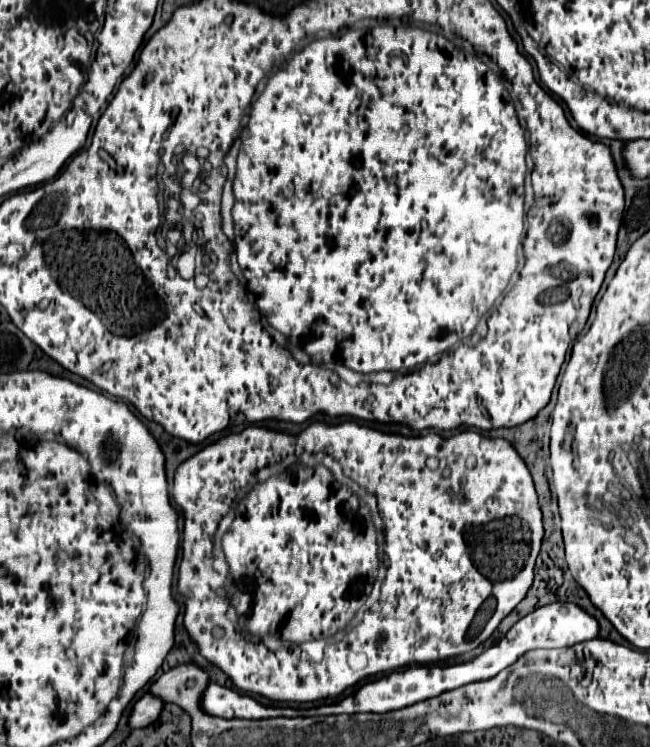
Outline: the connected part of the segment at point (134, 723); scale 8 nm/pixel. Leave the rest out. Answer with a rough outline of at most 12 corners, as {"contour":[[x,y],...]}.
{"contour":[[152,692],[134,704],[130,728],[144,728],[160,716],[164,702]]}

